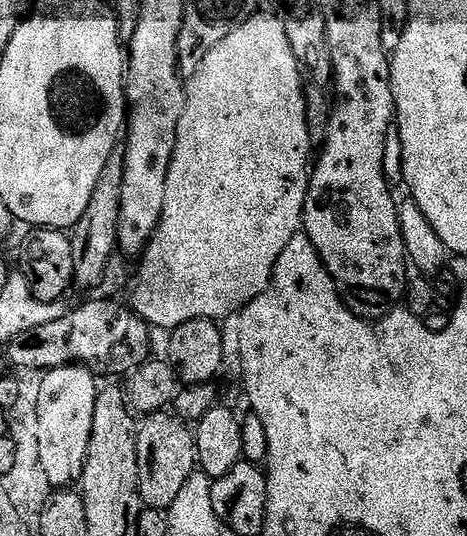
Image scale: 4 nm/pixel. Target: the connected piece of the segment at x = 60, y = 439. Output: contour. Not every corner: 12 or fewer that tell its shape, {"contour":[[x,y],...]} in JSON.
{"contour":[[53,367],[35,393],[37,464],[48,486],[80,476],[96,376]]}

